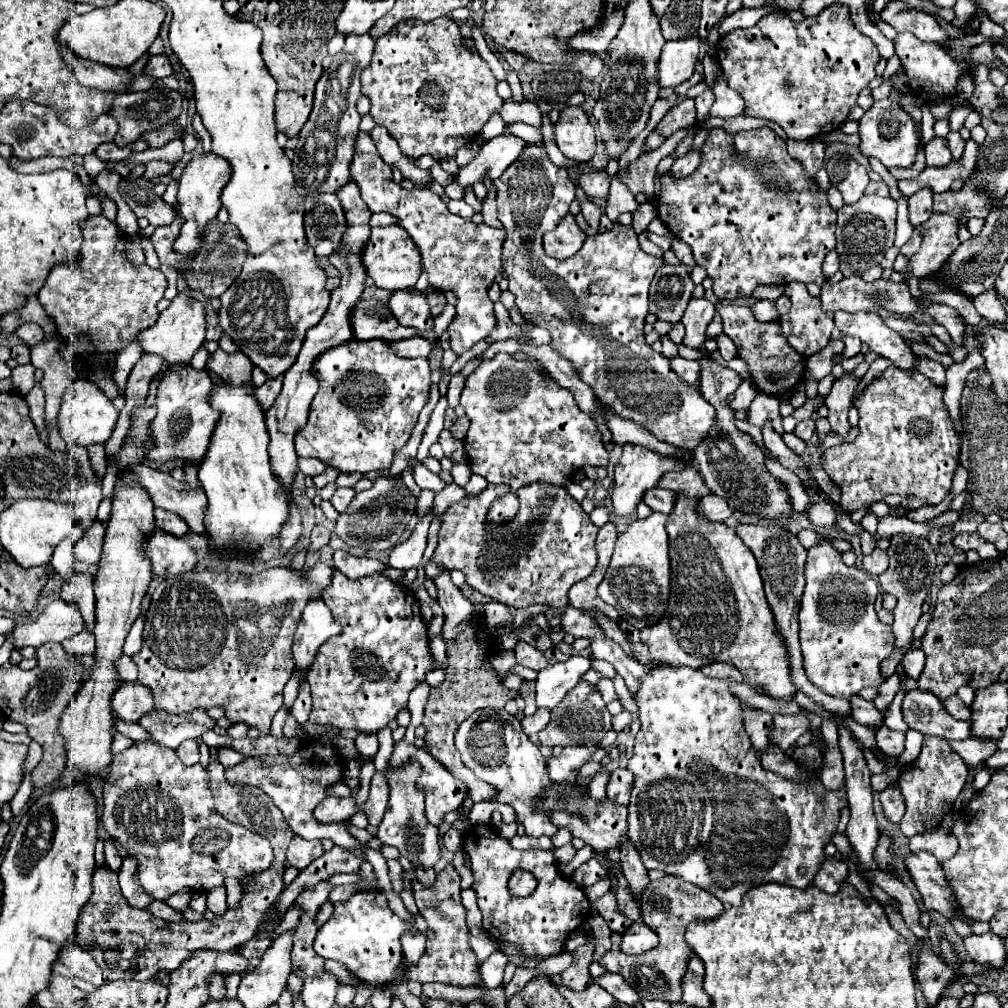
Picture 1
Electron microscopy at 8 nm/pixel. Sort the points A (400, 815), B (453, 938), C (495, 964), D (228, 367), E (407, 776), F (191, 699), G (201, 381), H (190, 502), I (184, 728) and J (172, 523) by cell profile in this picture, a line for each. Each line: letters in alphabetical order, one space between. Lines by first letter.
A E
B
C
D
F
G
H
I
J

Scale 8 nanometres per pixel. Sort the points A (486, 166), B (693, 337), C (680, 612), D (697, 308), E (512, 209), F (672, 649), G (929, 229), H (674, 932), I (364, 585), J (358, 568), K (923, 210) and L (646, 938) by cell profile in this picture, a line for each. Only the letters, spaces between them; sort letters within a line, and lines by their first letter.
A
B D
C F
E
G
H
I
J
K
L

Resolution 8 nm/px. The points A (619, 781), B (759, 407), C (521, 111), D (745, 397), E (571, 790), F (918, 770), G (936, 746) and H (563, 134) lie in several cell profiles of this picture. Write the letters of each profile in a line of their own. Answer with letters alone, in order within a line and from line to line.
A
B
C
D
E
F G
H

